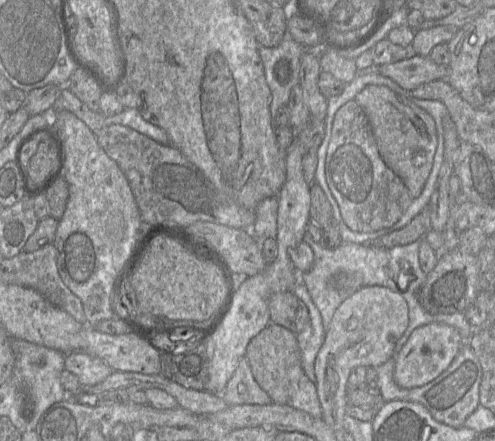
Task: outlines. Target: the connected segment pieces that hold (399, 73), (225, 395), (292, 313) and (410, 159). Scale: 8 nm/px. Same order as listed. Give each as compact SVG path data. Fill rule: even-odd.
M418 54L412 58L389 63L376 69L380 74L392 79L407 91L436 79L446 79L449 73L448 65L438 65L428 56Z
M245 357L239 361L221 396L228 406L272 403L269 395L254 379L251 367Z
M291 290L272 294L268 299L268 308L271 322L295 334L309 323L307 306Z
M367 85L354 100L367 116L381 158L403 181L412 199L417 198L430 175L436 153L433 118L410 98L403 98L385 85Z

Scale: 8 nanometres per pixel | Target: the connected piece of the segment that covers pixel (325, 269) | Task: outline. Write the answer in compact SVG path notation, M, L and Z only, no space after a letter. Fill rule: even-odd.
M306 230L303 236L303 241L311 247L314 254L314 261L312 267L308 271L299 273L298 282L305 284L314 304L319 309L325 332L329 329L333 315L339 305L356 292L351 290L337 289L335 287L334 274L339 271L352 271L360 273L362 282L361 287L373 285L387 287L394 292L400 292L407 302L409 323L403 335L396 342L392 358L396 359L398 353L406 344L414 329L429 323L441 323L454 327L465 342L467 342L473 335L475 328L468 323L464 312L432 315L426 312L420 305L418 300L418 292L421 286L425 283L427 277L427 274L421 269L419 263L420 240L402 246L395 246L390 249L385 249L373 244L348 242L342 242L334 249L327 249L321 246L319 243L314 242L311 235ZM403 263L409 264L410 273L409 283L406 289L401 291L398 287L398 279Z

